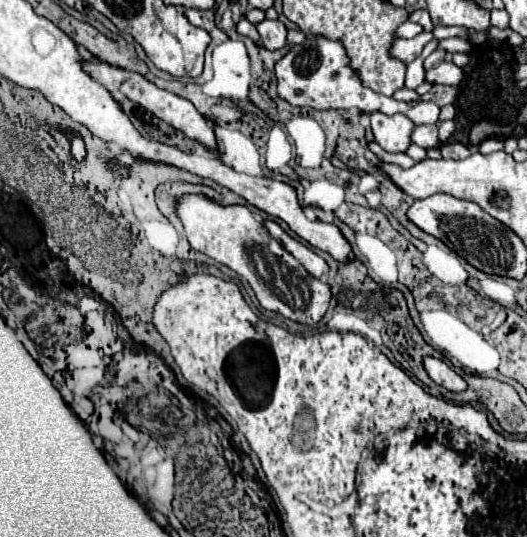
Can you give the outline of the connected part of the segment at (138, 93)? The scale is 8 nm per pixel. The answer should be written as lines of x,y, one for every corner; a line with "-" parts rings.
82,59
82,69
94,79
98,81
100,85
104,85
110,93
122,93
124,97
128,97
130,101
134,101
136,105
148,109
152,115
156,115
158,119
166,121
168,125
172,125
174,129
182,131
186,137
190,139
196,139
198,143
210,147
210,149
216,149
216,137
214,137
214,131
206,125
206,119
196,111
196,107
184,99
184,97
178,97
170,91
164,91
160,87
156,87
154,83
150,83
148,79
144,79
140,73
134,73
134,71
126,71
126,69
120,69
120,67
114,67
106,61
92,61
92,59

